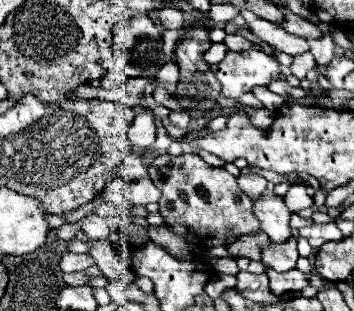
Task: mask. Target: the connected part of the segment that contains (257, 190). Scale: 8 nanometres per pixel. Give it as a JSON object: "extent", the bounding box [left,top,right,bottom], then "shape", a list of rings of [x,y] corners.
{"extent":[237,174,268,200],"shape":[[[241,174],[237,180],[239,180],[241,190],[243,190],[251,200],[257,200],[257,198],[263,194],[263,190],[265,190],[265,186],[267,186],[268,183],[263,176],[257,176],[257,174],[247,174],[247,176]]]}

